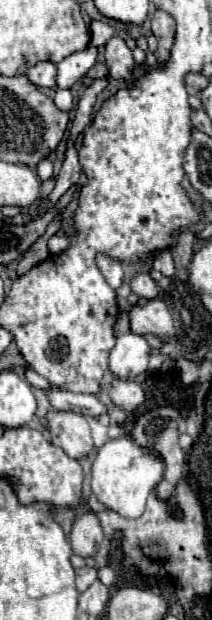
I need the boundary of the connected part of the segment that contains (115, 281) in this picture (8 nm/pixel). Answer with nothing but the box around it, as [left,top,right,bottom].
[96,254,124,290]

